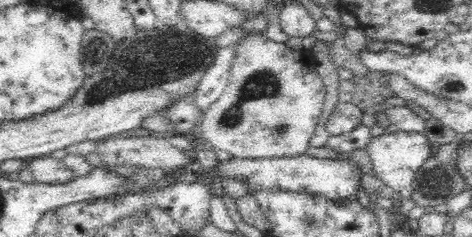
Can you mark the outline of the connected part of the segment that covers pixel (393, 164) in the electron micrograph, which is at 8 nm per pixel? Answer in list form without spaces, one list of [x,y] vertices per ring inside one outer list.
[[[387,131],[386,134],[372,137],[370,142],[371,147],[368,151],[368,155],[371,157],[375,176],[387,186],[393,188],[402,199],[409,198],[414,176],[424,165],[424,161],[433,157],[436,146],[432,145],[429,139],[420,131],[415,133]]]

